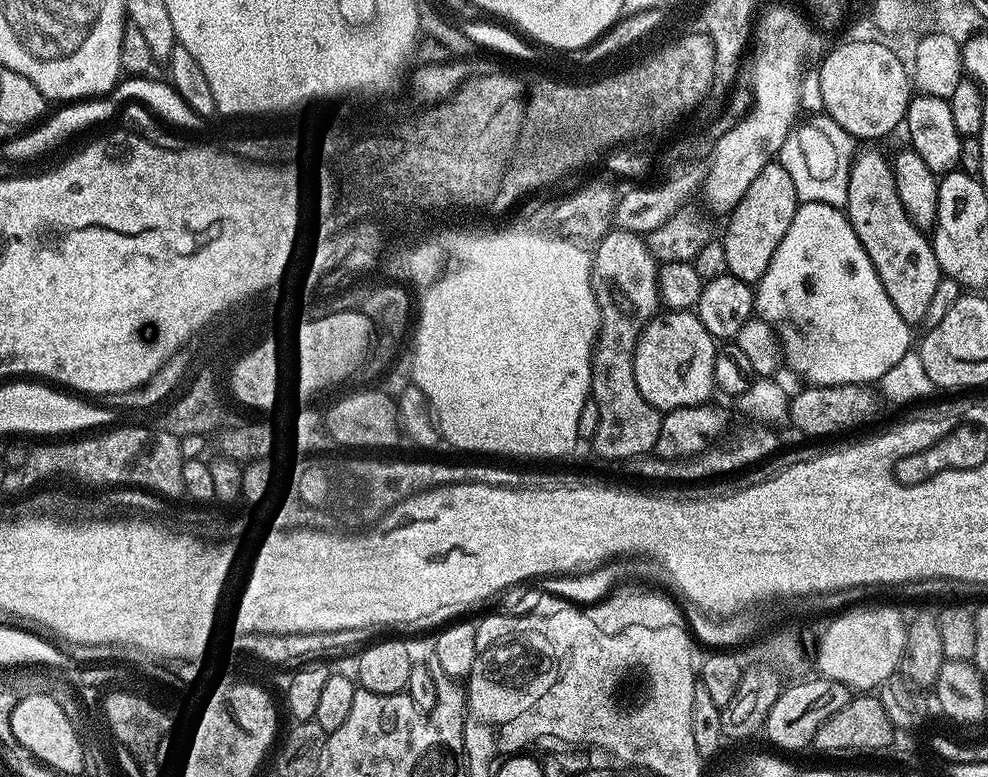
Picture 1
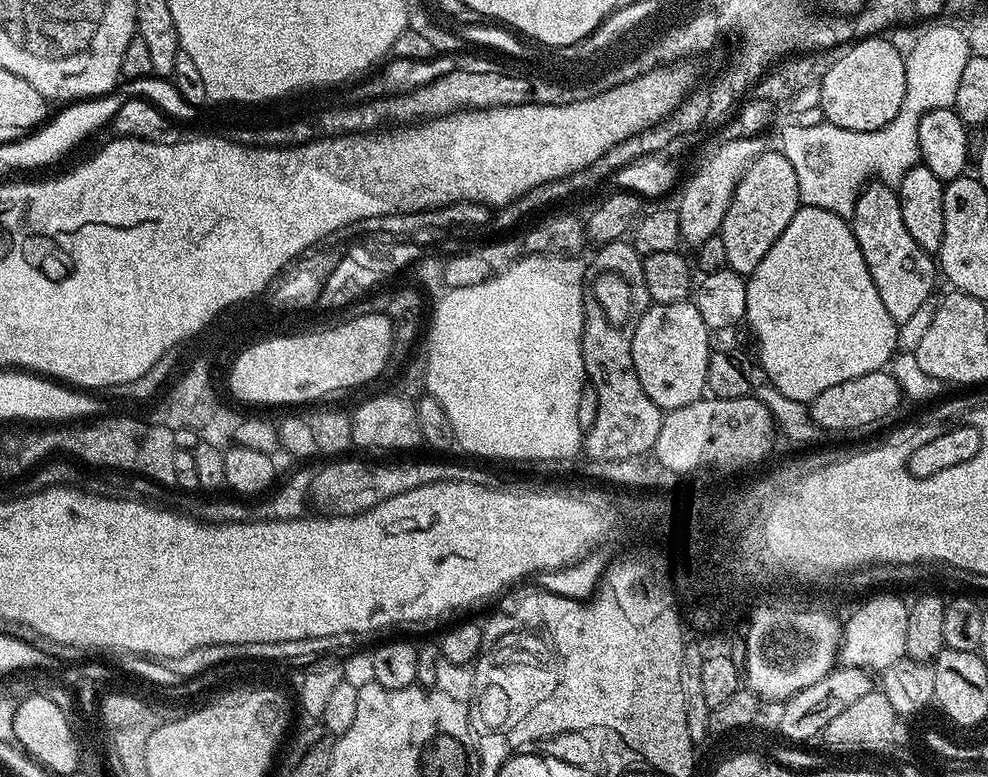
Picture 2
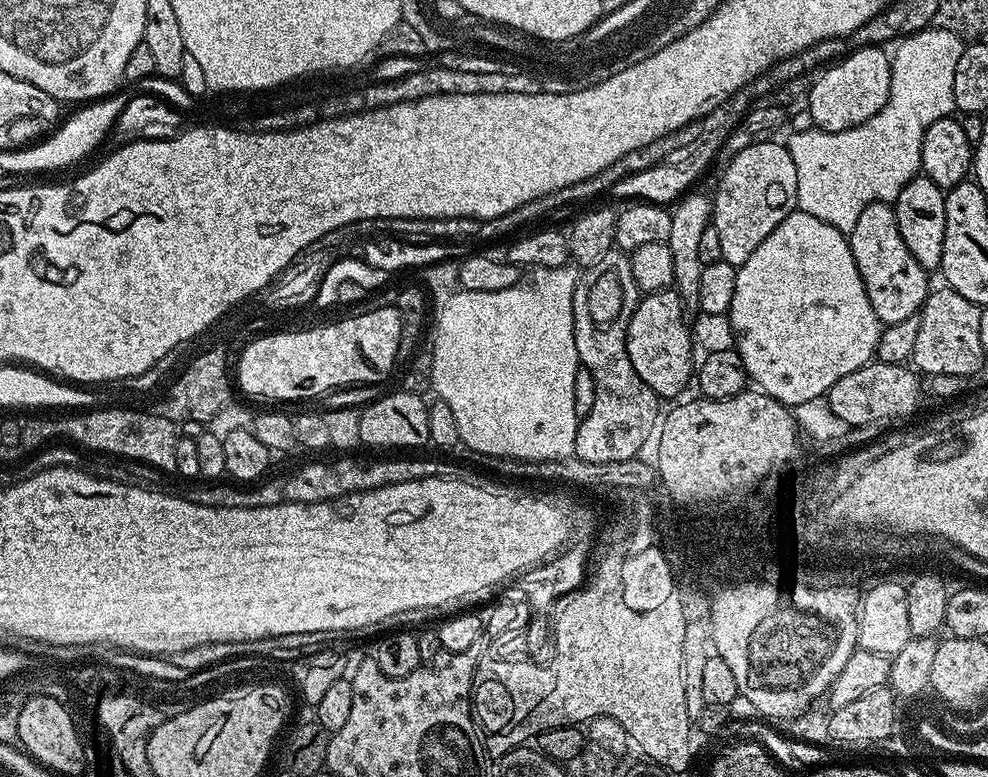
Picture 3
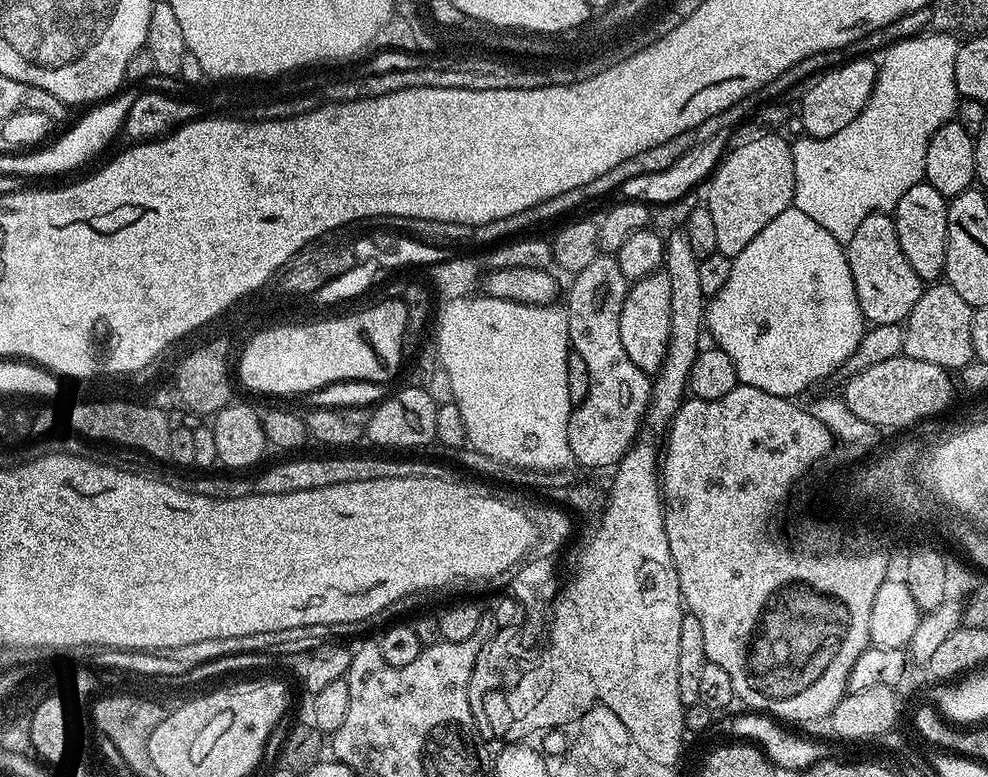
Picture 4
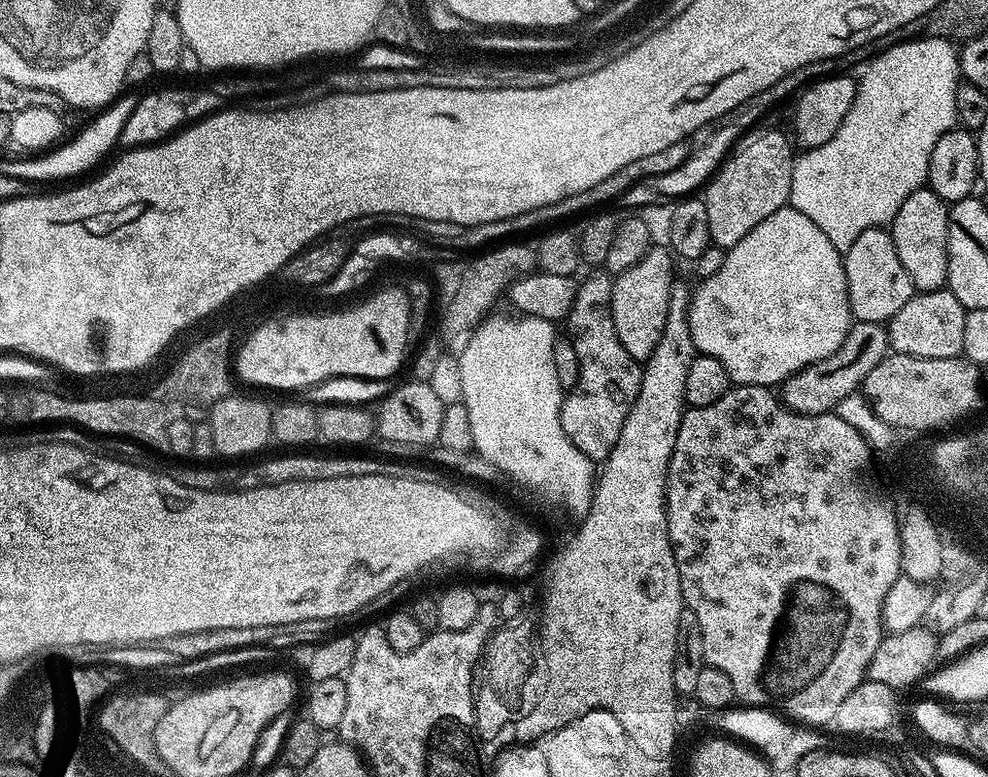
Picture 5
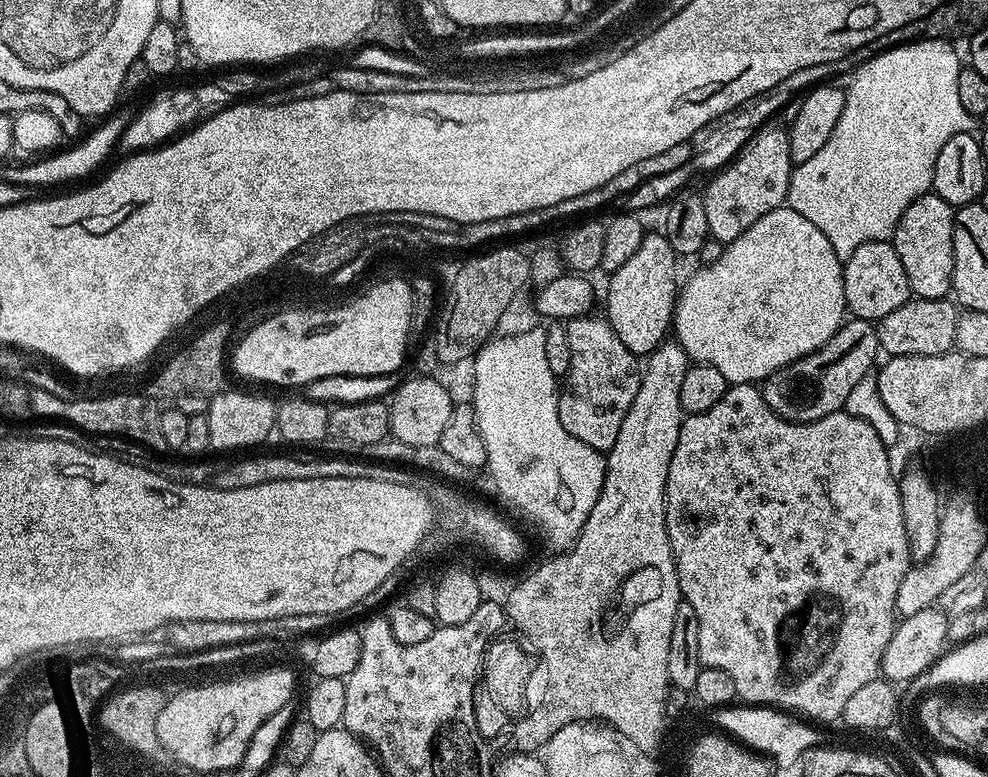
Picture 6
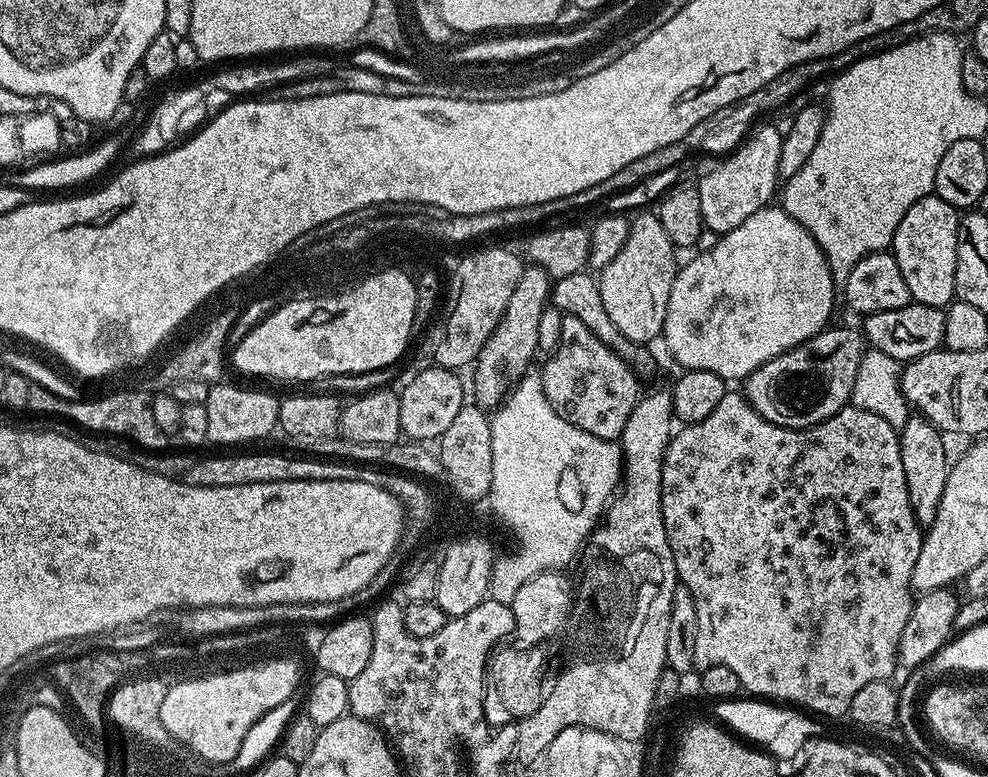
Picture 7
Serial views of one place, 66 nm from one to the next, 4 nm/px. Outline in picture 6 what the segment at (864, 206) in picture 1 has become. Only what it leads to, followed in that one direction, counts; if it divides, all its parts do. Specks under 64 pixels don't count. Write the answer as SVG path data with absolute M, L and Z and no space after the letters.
M887 240L862 242L854 254L846 257L843 265L844 306L857 320L878 322L912 296L906 270L902 270L902 258L898 258L896 247Z

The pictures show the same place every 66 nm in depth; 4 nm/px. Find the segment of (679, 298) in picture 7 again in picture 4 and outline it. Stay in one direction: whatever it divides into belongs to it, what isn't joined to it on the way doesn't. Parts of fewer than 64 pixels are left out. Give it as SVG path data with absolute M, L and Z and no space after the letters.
M793 206L782 214L778 214L778 218L774 218L774 222L762 226L762 230L758 230L757 236L750 238L746 250L742 250L742 254L731 257L731 261L730 278L726 282L726 286L722 286L722 290L718 290L718 294L707 301L706 332L707 335L709 332L716 339L713 340L715 347L726 350L726 354L730 354L739 383L749 384L758 390L766 390L766 394L796 398L799 397L799 392L806 391L811 384L826 379L835 368L843 369L847 365L849 358L856 353L862 342L866 331L866 321L858 306L858 294L854 290L854 278L850 274L848 253L845 245L836 241L834 234L822 230L822 226L818 226L818 222L814 222L814 218L802 214L802 210Z

